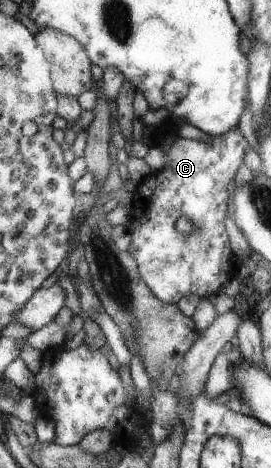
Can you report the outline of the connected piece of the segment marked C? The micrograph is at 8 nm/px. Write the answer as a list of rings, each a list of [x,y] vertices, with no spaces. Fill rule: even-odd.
[[[233,127],[227,133],[211,135],[209,140],[196,140],[177,137],[171,143],[164,143],[159,137],[156,146],[164,154],[163,168],[149,175],[141,184],[136,185],[132,194],[129,232],[131,242],[128,251],[136,258],[138,271],[145,284],[153,294],[164,303],[176,304],[187,294],[195,294],[200,299],[212,299],[219,294],[225,282],[238,274],[238,258],[233,256],[229,248],[229,238],[225,232],[227,218],[227,202],[229,202],[229,184],[235,178],[237,170],[244,165],[245,155],[250,146],[239,127]],[[181,217],[189,217],[194,224],[194,230],[188,235],[177,230],[176,222]]]

